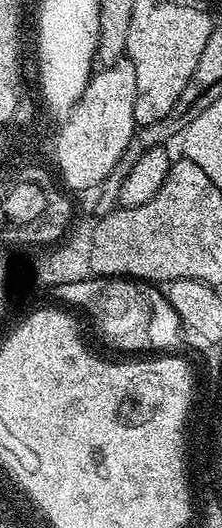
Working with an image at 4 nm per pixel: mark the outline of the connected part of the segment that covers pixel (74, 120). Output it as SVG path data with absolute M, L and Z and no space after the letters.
M126 57L112 66L96 69L87 79L85 92L81 92L77 104L53 138L55 162L69 189L94 191L102 186L105 176L113 172L137 129L133 100L137 100L137 71Z

